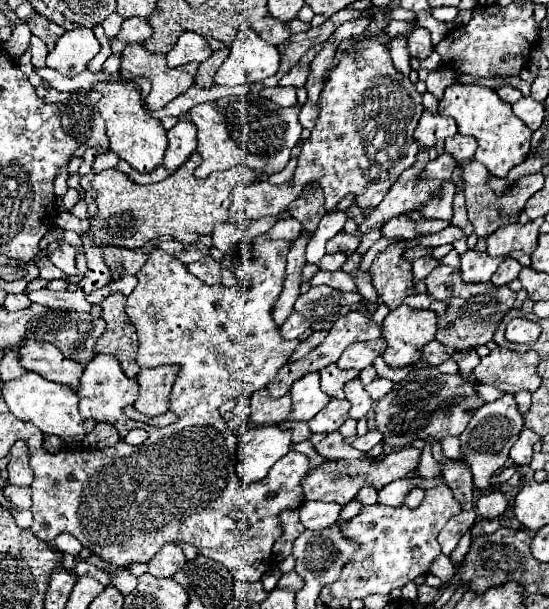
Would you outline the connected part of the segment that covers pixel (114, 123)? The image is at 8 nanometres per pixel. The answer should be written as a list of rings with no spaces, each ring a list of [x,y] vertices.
[[[113,81],[113,83],[97,83],[97,91],[101,93],[97,109],[107,123],[107,137],[111,141],[111,151],[115,151],[135,171],[141,173],[149,173],[157,165],[161,165],[167,149],[167,135],[161,121],[149,117],[141,107],[139,99],[141,87],[133,81]]]

